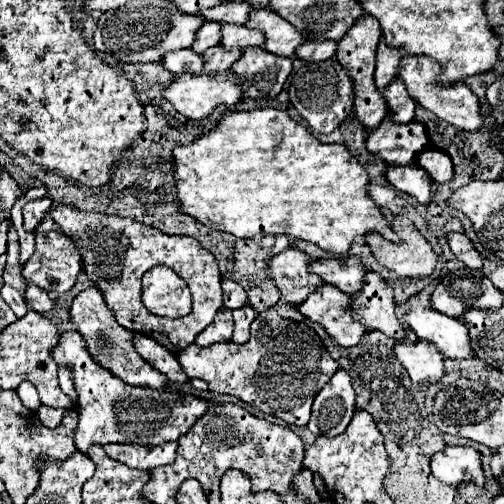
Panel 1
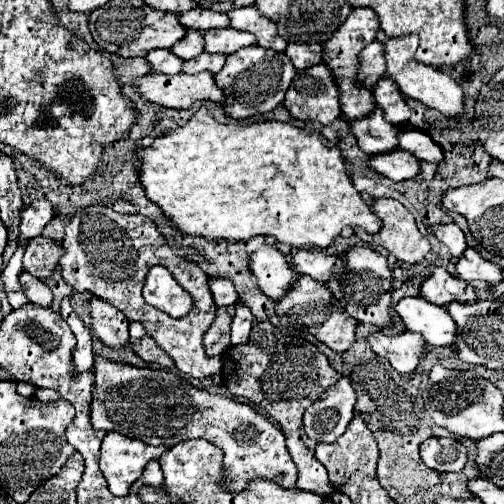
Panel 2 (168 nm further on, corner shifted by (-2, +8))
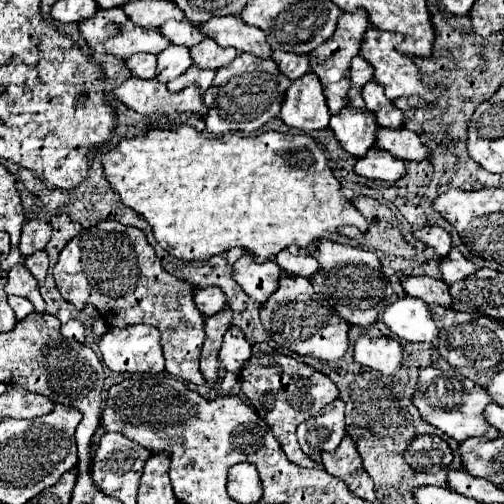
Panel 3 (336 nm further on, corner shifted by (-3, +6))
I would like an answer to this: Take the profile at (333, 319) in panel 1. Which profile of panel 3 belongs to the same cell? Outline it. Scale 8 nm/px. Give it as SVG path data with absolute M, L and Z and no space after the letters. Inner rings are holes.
M282 276L280 286L272 298L260 308L262 326L286 350L310 354L320 360L336 360L348 350L350 324L336 314L332 306L324 306L312 288L312 282L302 276Z

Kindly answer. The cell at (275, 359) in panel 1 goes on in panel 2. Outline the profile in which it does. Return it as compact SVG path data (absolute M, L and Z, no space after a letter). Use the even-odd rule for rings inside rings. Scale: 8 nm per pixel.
M259 322L251 330L251 338L247 344L231 346L223 354L223 386L235 396L243 398L263 412L271 420L275 420L285 438L287 438L287 450L291 458L295 460L299 468L299 480L297 488L305 492L315 492L327 498L335 492L331 488L329 476L325 466L307 450L307 446L301 440L301 418L307 406L311 406L327 388L331 388L341 374L333 370L333 366L327 362L327 358L309 342L293 342L293 338L287 338L279 334L279 330L269 322Z

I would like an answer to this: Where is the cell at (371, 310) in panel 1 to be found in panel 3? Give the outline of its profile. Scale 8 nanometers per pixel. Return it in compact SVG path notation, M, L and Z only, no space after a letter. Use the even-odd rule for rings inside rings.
M320 242L316 248L316 260L320 262L320 274L316 278L310 278L314 290L322 294L334 310L346 318L348 324L356 324L362 328L372 326L380 312L392 302L392 286L388 278L382 274L382 264L378 256L370 250L360 250L346 244L336 242Z

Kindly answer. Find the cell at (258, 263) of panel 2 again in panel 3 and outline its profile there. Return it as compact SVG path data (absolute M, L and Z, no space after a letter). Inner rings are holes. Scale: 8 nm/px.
M248 252L234 262L236 282L250 298L256 298L258 302L266 302L276 292L280 276L282 276L282 270L280 266L276 266L276 262L272 260L256 262L254 256Z

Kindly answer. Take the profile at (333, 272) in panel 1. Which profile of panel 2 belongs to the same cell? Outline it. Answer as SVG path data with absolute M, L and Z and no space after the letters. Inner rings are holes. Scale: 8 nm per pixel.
M297 250L291 254L291 264L297 274L307 274L319 282L325 282L337 268L343 266L343 260L339 260L339 256L323 254L321 250Z

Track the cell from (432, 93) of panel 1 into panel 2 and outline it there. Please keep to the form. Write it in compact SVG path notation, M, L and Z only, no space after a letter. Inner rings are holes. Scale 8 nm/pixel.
M407 34L407 36L397 36L397 38L381 38L383 48L385 48L385 62L387 62L387 74L389 78L399 86L405 98L413 98L423 102L427 108L439 110L445 116L457 116L463 112L463 90L455 80L451 80L449 74L443 74L427 64L421 64L413 58L417 46L419 46L419 36Z

